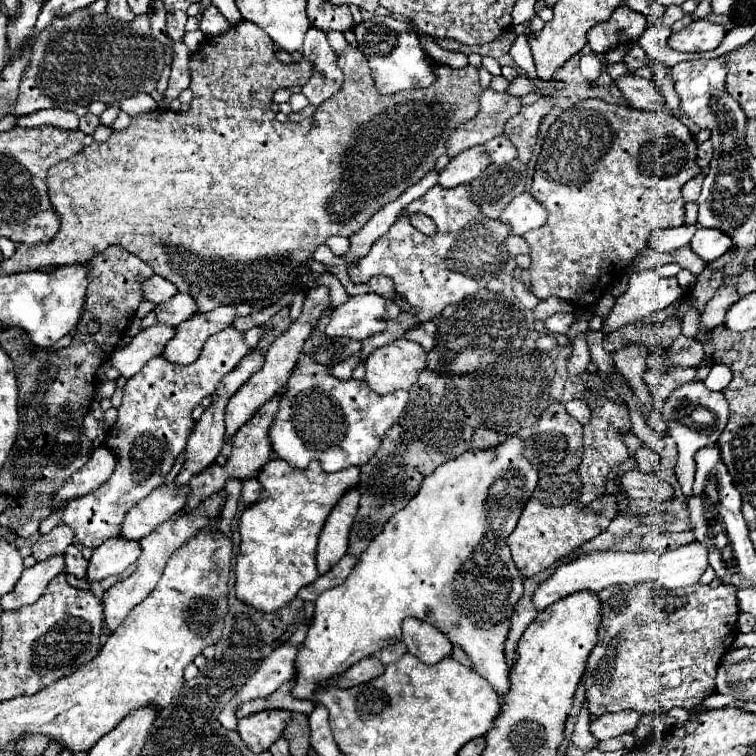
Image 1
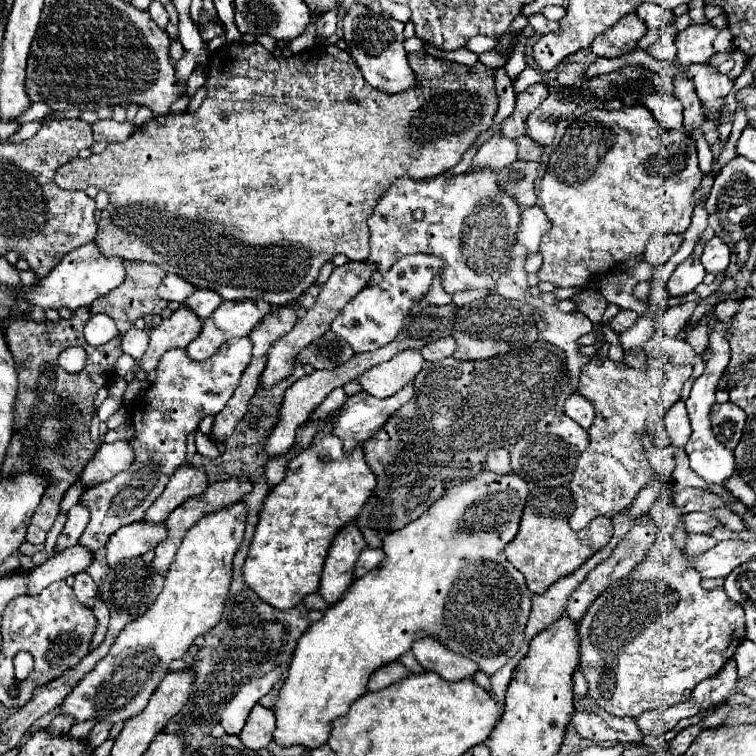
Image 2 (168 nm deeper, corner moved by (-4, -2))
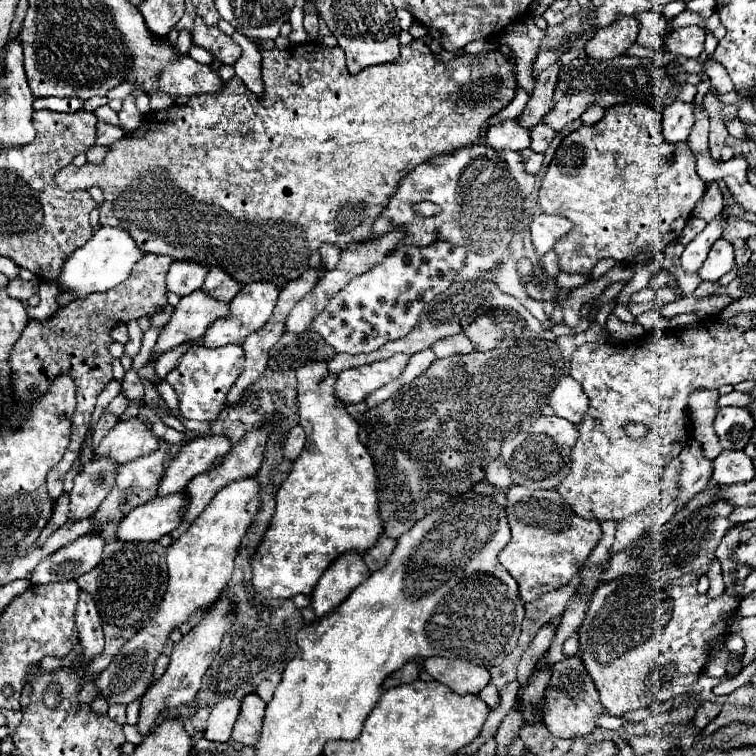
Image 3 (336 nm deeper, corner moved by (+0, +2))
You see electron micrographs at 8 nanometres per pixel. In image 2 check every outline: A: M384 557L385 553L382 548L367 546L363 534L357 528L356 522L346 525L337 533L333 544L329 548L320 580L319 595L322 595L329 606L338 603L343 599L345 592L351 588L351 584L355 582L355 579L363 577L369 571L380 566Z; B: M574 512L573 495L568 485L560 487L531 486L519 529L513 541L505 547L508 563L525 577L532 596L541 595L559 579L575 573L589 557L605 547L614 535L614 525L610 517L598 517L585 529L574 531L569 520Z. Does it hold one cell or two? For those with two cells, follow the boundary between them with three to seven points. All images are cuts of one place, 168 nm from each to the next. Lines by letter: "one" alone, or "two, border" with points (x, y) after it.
A: two, border (366, 546), (360, 551), (354, 566), (353, 573), (356, 577)
B: one

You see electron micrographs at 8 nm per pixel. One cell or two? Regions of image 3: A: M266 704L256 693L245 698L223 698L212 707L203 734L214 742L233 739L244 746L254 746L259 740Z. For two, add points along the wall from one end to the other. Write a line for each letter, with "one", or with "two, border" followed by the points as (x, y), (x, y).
A: two, border (242, 698), (239, 712), (232, 726), (230, 738)

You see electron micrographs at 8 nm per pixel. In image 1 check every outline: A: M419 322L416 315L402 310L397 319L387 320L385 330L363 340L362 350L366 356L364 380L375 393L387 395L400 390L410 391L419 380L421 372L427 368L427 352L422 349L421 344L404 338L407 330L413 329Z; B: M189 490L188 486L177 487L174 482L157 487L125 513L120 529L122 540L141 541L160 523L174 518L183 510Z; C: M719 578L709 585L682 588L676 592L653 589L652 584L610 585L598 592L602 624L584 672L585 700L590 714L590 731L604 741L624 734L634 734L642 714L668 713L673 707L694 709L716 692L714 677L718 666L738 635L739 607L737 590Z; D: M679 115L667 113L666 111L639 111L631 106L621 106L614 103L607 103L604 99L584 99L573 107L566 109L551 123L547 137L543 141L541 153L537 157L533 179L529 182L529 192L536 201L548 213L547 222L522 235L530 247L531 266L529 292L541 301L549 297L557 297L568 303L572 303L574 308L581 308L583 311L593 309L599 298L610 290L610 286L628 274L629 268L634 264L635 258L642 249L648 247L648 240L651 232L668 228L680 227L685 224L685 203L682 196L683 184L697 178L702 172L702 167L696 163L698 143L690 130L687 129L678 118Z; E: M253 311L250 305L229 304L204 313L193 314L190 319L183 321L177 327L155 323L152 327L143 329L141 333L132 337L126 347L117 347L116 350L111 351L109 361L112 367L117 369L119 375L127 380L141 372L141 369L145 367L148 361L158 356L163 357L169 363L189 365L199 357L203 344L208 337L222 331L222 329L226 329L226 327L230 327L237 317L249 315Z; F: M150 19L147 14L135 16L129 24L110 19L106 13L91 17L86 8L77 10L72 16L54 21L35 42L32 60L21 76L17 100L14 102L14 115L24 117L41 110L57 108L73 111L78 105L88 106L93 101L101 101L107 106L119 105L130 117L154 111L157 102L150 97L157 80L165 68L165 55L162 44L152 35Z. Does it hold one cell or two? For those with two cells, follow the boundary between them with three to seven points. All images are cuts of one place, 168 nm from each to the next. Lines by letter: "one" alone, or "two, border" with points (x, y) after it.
A: two, border (403, 338), (390, 340), (366, 356)
B: one
C: two, border (642, 713), (632, 708), (627, 708), (610, 713), (605, 712), (591, 722)
D: one
E: two, border (175, 327), (174, 333), (165, 343), (160, 355)
F: two, border (147, 94), (142, 91), (138, 92), (123, 98), (119, 104)

